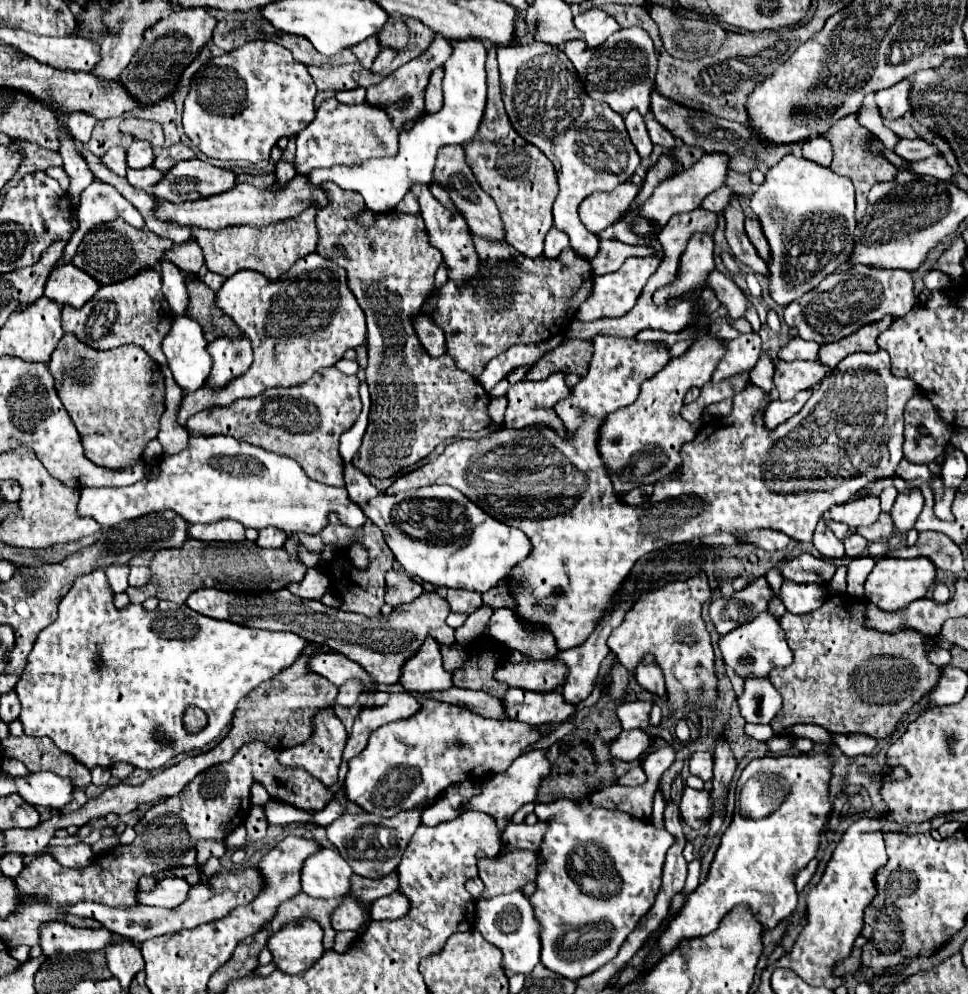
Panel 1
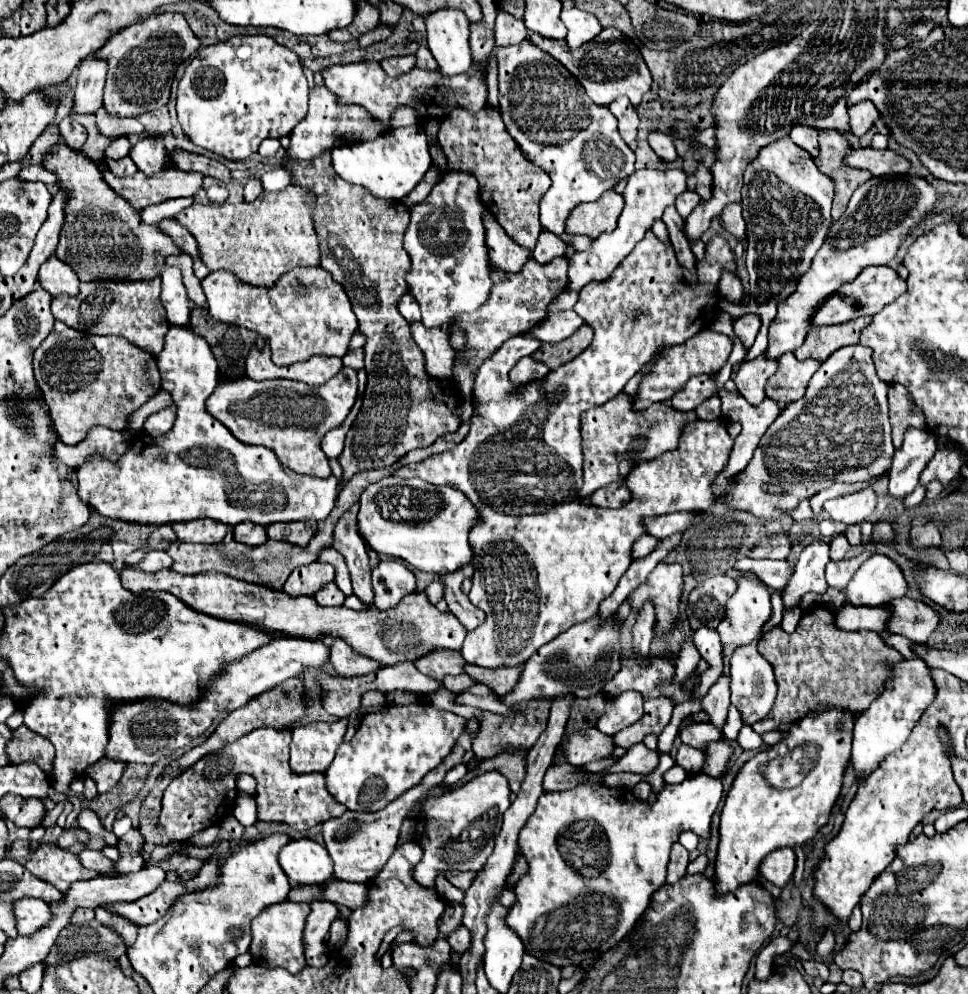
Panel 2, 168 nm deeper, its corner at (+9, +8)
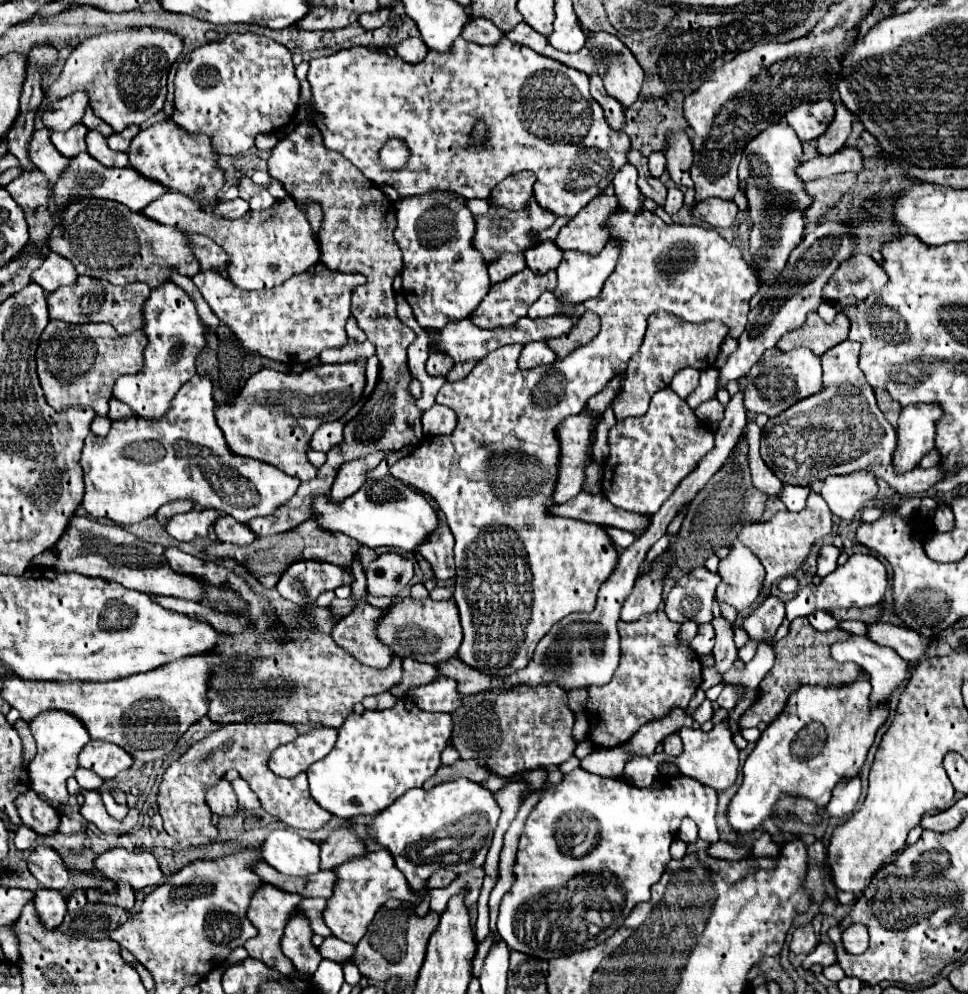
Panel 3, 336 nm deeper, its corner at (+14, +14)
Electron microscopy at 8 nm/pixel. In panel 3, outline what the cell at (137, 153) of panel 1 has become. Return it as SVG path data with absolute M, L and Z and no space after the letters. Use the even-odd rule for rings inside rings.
M162 120L146 130L140 130L128 148L128 160L140 176L156 180L168 190L176 190L196 200L196 204L204 210L216 202L218 192L226 182L224 170L218 164L218 154L212 150L208 138L204 138L204 134L188 134L174 122Z

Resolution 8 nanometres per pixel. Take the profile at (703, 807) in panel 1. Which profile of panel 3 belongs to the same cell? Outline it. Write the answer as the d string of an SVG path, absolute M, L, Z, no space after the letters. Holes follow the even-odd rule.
M582 768L564 774L562 782L542 792L526 820L514 862L516 880L500 900L498 936L512 950L540 960L558 958L604 942L624 924L636 904L648 902L652 884L660 880L670 860L668 848L682 818L688 816L696 820L702 840L718 840L714 822L716 804L716 792L688 776L658 776L652 788L638 788L626 780L602 778Z

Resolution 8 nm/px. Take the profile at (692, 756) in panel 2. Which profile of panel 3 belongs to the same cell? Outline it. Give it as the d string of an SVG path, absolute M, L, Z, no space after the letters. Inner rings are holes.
M670 734L668 738L664 738L664 754L678 756L680 752L682 752L682 740L678 734Z

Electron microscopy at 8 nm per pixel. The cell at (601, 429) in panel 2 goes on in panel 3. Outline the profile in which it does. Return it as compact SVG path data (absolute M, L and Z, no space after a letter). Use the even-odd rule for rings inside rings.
M588 412L568 416L560 424L560 430L556 430L560 442L560 474L552 494L554 504L562 504L582 490L592 426L592 418L588 416L590 416Z

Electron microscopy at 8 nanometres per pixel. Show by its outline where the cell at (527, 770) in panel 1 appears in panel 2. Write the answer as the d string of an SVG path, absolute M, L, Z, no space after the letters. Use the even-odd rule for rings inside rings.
M493 770L475 776L471 782L455 788L453 792L445 792L437 798L427 798L421 808L421 814L427 822L425 836L415 832L425 850L423 860L415 866L415 880L431 888L435 886L435 876L441 870L481 870L493 852L503 814L511 804L509 796L511 790L505 774Z

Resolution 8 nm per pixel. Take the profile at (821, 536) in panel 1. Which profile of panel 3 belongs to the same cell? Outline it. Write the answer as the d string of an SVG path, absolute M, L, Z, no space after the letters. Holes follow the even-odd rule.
M770 596L762 606L754 608L742 622L742 628L748 632L748 636L756 642L768 642L774 638L776 630L780 628L784 620L784 602L776 596Z

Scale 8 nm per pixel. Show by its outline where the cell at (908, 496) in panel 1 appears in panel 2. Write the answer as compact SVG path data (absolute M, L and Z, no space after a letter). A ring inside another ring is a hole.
M909 428L901 450L895 452L889 470L889 494L897 500L905 500L917 486L921 470L933 458L937 450L937 436L933 432Z

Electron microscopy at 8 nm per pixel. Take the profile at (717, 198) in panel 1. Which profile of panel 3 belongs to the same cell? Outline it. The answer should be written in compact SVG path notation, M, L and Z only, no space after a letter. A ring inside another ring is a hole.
M670 188L668 190L668 196L666 196L666 204L664 204L664 210L668 214L676 214L680 208L682 208L682 202L684 202L684 196L678 188Z

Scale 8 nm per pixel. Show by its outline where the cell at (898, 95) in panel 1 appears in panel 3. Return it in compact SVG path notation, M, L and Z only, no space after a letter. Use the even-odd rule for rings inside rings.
M838 106L836 116L828 126L828 130L820 138L816 138L816 152L820 156L830 156L836 154L840 148L844 148L844 142L852 132L854 118L856 116L846 106Z

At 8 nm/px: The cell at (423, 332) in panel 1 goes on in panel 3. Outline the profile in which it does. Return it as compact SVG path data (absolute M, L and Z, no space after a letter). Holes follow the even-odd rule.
M432 350L430 358L426 362L426 372L430 376L446 376L452 370L452 366L454 366L452 358L448 358L446 354L440 354L440 352Z

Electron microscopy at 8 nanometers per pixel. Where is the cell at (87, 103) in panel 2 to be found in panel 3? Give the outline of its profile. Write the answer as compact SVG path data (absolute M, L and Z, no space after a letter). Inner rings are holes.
M74 92L66 98L56 100L54 104L44 106L40 112L40 118L48 130L64 132L82 120L86 106L88 106L88 94L86 92Z

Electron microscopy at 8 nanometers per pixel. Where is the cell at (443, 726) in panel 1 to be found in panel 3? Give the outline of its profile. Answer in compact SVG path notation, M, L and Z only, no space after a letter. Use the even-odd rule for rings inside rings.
M408 698L398 700L396 706L390 708L390 710L380 710L380 712L370 712L370 710L366 710L364 714L354 714L354 712L352 712L352 714L344 720L344 724L340 726L340 730L338 730L338 740L336 740L334 750L332 750L326 758L322 758L320 762L314 762L314 764L306 770L310 788L312 788L310 794L312 794L312 798L314 798L326 812L330 812L332 816L338 816L338 818L344 818L344 820L350 820L350 818L356 818L356 816L374 816L374 814L382 812L386 806L390 806L390 804L392 804L398 796L402 796L406 790L410 790L410 788L420 788L420 786L438 770L438 766L442 764L442 762L440 762L440 754L442 754L442 750L444 750L444 746L446 746L450 734L452 734L452 718L450 718L448 714L422 712L422 710L416 708Z

